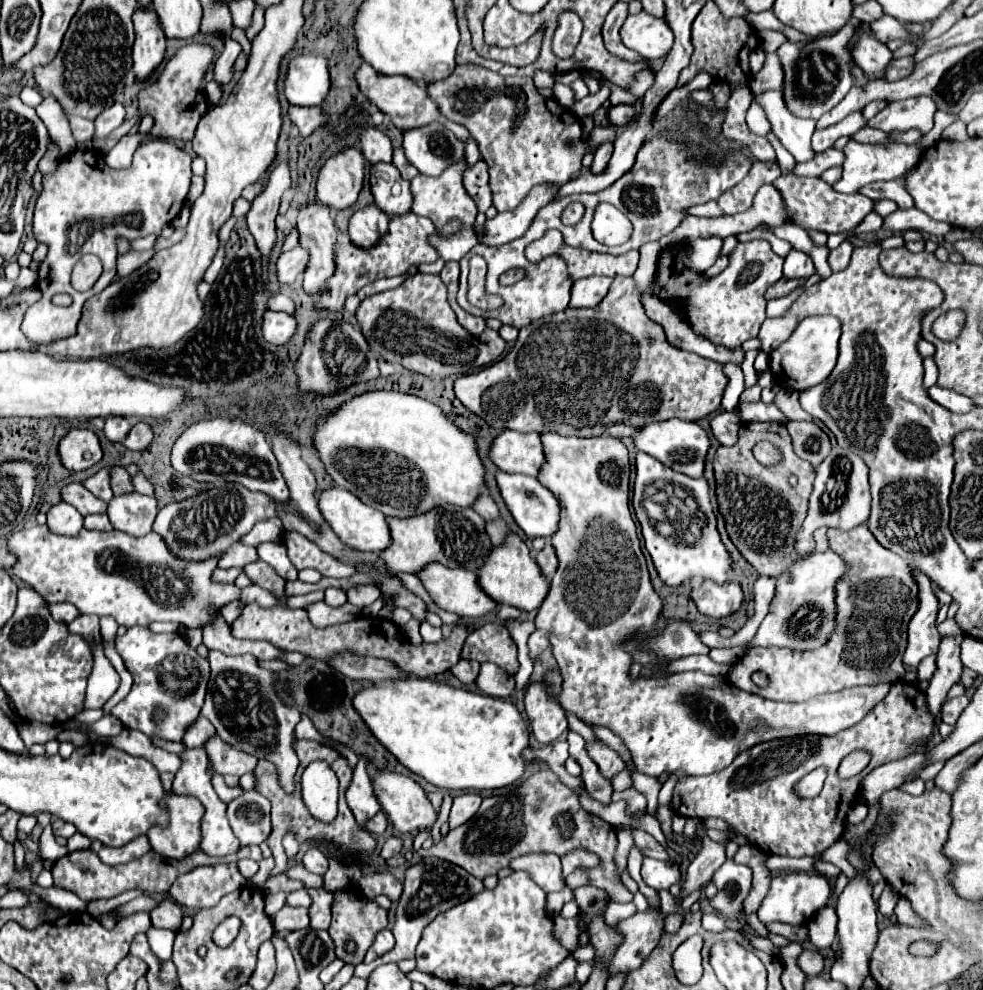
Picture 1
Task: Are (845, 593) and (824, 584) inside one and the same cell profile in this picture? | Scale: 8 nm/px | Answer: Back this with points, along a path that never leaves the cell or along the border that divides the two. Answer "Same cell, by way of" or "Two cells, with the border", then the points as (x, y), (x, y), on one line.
Two cells, with the border (827, 645), (836, 624), (835, 588), (838, 581), (841, 581), (842, 577), (847, 576), (850, 568), (849, 563), (841, 554), (831, 550)

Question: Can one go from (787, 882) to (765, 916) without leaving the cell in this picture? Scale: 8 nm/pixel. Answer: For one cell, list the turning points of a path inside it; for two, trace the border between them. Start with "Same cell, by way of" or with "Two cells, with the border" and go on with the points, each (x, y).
Same cell, by way of (781, 899)

